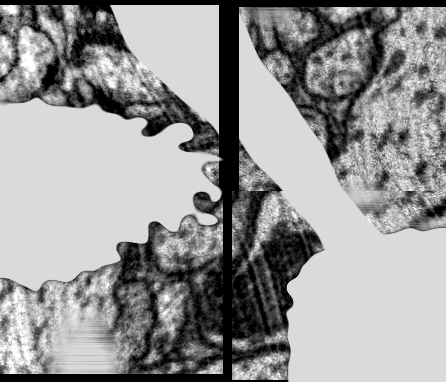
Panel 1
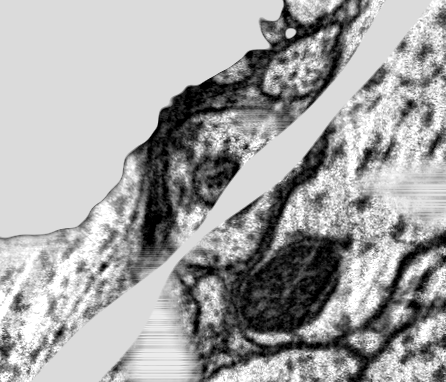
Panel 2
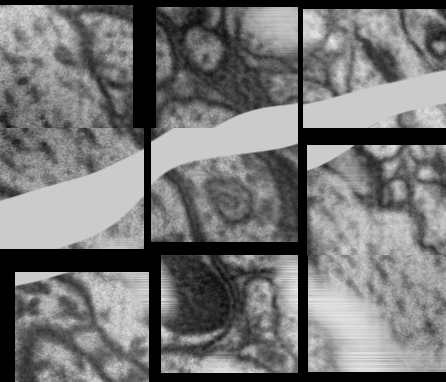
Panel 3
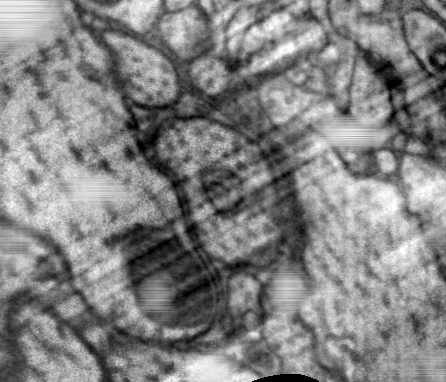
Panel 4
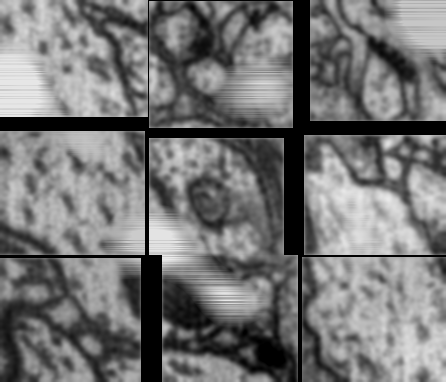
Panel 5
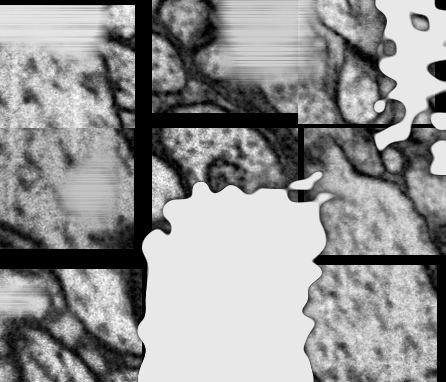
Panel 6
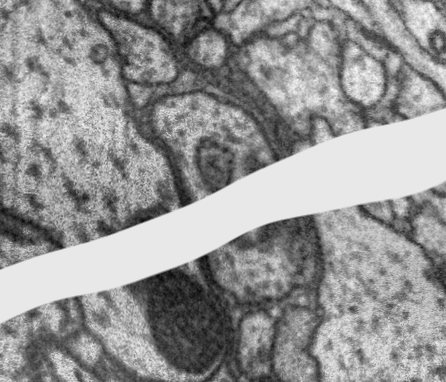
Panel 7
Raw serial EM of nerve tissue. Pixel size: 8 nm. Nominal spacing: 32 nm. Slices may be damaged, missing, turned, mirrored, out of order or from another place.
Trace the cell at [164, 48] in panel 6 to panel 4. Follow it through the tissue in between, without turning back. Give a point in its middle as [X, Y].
[144, 75]

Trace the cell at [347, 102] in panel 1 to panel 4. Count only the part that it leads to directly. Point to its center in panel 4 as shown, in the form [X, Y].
[143, 117]

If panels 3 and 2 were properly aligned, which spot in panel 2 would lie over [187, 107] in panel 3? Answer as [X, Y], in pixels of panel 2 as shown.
[245, 113]

